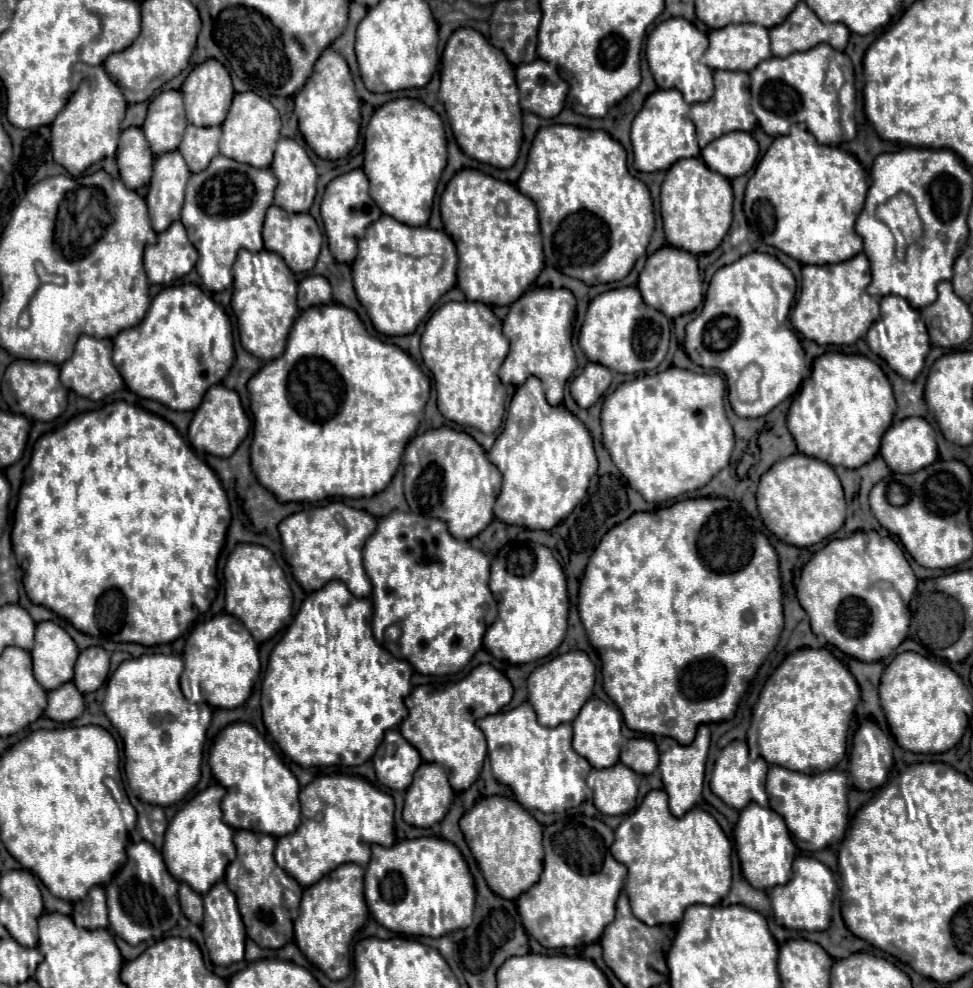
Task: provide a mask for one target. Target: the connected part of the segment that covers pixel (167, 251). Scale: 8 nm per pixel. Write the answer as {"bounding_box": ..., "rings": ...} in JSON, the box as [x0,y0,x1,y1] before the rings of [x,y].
{"bounding_box":[144,222,198,284],"rings":[[[174,222],[158,234],[158,242],[144,254],[144,268],[150,284],[172,284],[186,276],[198,260],[198,252],[186,236],[182,222]]]}

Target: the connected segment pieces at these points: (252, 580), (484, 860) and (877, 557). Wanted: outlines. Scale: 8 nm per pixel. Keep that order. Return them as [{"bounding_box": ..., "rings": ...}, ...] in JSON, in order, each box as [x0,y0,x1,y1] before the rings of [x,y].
[{"bounding_box":[224,544,292,642],"rings":[[[238,544],[224,566],[226,612],[244,622],[254,640],[266,642],[292,618],[292,590],[274,554],[258,544]]]},{"bounding_box":[460,796,544,900],"rings":[[[504,796],[482,798],[474,804],[472,810],[462,816],[460,830],[488,886],[492,888],[492,892],[496,892],[496,896],[516,900],[522,892],[526,892],[532,884],[540,880],[544,860],[542,826],[514,800]]]},{"bounding_box":[798,532,916,662],"rings":[[[854,532],[842,540],[832,540],[804,566],[798,584],[798,602],[810,616],[816,636],[824,636],[832,646],[862,662],[878,662],[896,650],[908,636],[910,610],[908,600],[916,592],[916,576],[902,548],[886,532]]]}]

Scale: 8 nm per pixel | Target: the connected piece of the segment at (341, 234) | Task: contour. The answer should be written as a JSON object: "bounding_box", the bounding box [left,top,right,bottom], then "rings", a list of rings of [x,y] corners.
{"bounding_box":[320,168,382,264],"rings":[[[360,168],[334,178],[326,186],[326,192],[322,196],[320,212],[322,212],[330,252],[338,262],[346,262],[346,264],[352,264],[352,260],[356,258],[358,240],[364,238],[364,232],[366,232],[368,224],[376,222],[382,216],[380,208],[376,206],[376,202],[368,194],[368,178]]]}

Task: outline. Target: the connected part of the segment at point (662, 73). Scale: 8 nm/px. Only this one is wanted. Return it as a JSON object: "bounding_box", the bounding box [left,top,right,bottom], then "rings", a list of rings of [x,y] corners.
{"bounding_box":[646,18,714,104],"rings":[[[668,18],[666,22],[658,24],[646,42],[646,58],[658,88],[676,88],[682,92],[688,104],[708,102],[714,92],[712,74],[714,70],[702,62],[702,56],[708,48],[708,36],[700,32],[694,24],[684,18]]]}

